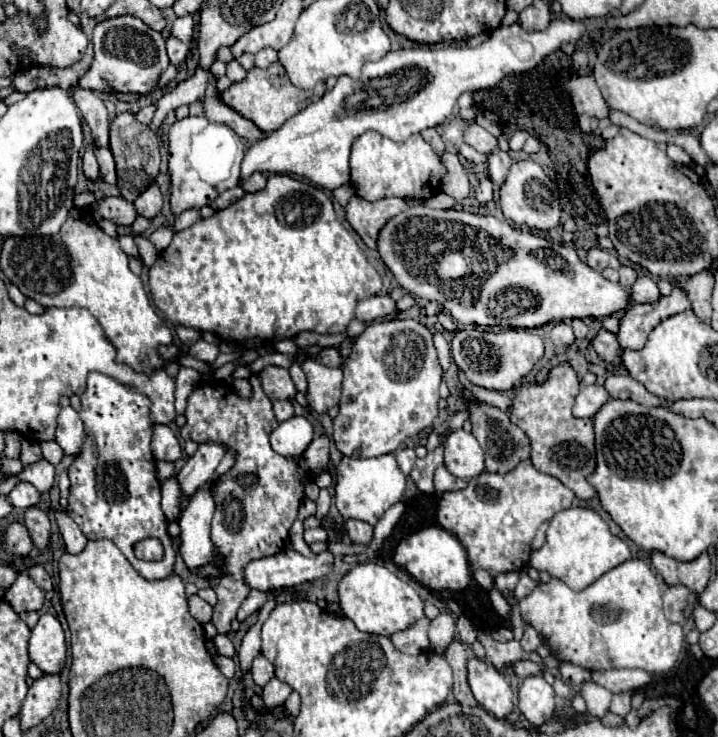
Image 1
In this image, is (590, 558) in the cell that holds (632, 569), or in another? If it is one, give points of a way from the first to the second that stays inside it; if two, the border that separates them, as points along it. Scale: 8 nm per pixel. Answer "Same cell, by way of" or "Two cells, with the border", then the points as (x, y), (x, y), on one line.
Two cells, with the border (587, 586), (593, 584), (605, 572), (609, 572), (615, 566), (619, 566), (619, 564), (634, 557)

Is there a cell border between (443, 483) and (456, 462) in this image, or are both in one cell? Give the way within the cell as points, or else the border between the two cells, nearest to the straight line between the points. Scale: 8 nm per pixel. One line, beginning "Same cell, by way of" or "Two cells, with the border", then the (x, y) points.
Two cells, with the border (444, 463), (445, 466), (449, 469), (449, 472), (453, 474), (453, 476), (457, 476), (457, 478), (462, 478), (463, 480), (468, 481)

